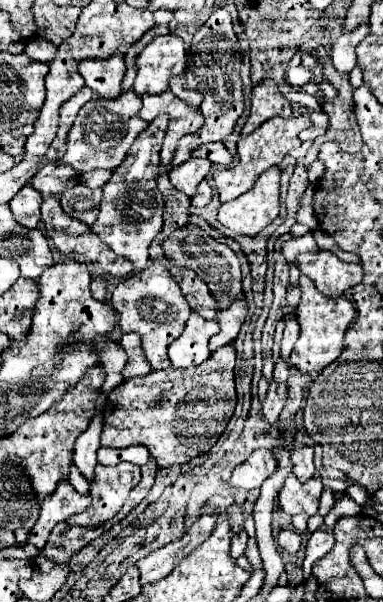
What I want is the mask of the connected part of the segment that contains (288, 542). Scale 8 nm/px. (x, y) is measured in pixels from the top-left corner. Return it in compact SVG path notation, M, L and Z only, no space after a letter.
M282 530L280 536L278 536L278 546L284 550L284 552L298 552L300 546L302 546L302 536L296 532L296 530Z

